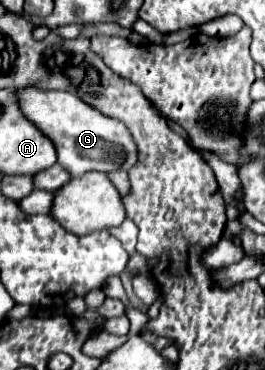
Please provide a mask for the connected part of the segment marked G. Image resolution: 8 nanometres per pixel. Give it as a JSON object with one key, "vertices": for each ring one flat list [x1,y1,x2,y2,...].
{"vertices":[[26,87,20,89,18,95,24,117,42,129,42,133,50,135,50,139,54,139,58,163,66,167,72,177,82,177,86,171,128,171,134,167,134,163,138,163,138,147,122,121,94,111,94,107,66,91,42,91,36,87]]}

